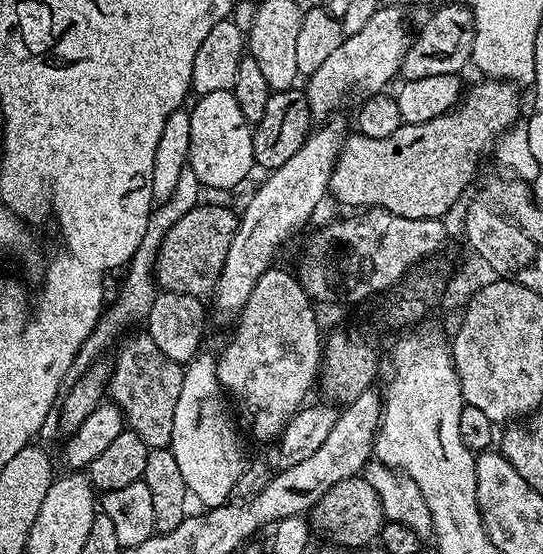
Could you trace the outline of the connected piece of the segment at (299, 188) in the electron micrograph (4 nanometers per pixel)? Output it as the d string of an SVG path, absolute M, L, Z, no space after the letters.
M327 118L321 124L323 127L315 126L304 145L300 145L300 153L295 153L289 161L284 161L284 165L269 172L265 176L267 179L247 201L246 208L240 211L238 229L230 242L224 269L212 292L214 307L220 314L237 316L252 289L256 289L256 281L260 281L260 277L275 262L274 254L281 249L282 242L292 238L313 217L322 198L327 198L332 169L348 134L345 121L338 118Z

